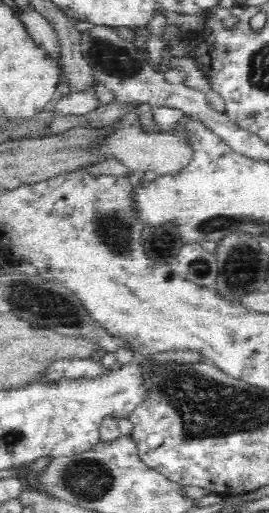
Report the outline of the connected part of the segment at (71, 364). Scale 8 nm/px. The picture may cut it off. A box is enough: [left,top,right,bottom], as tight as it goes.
[39,359,107,382]

